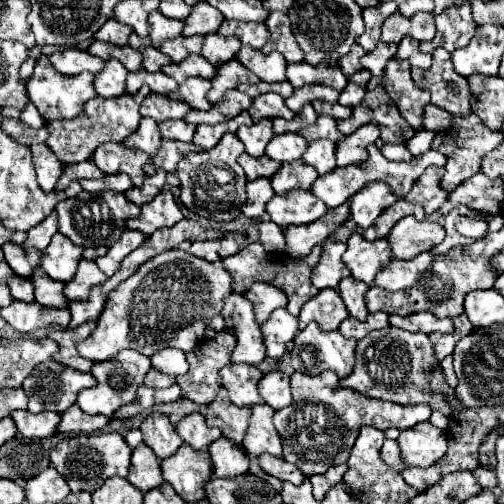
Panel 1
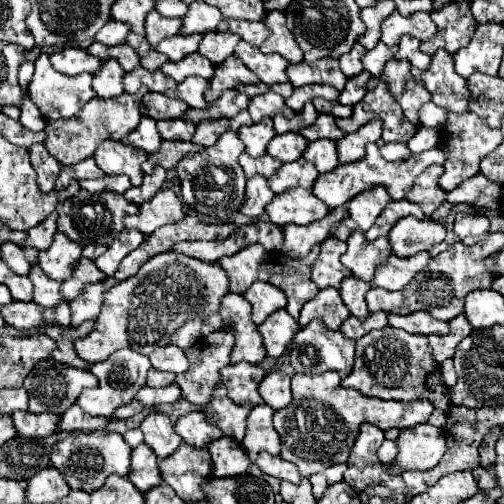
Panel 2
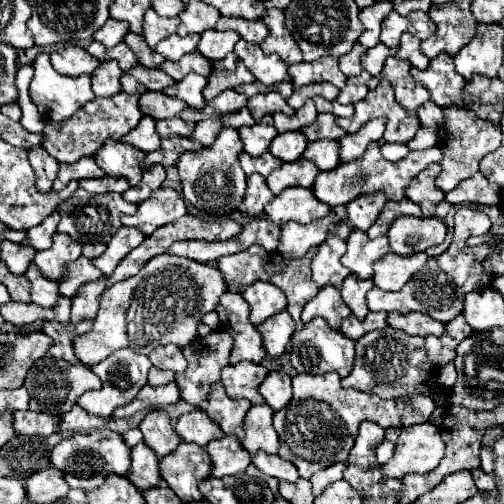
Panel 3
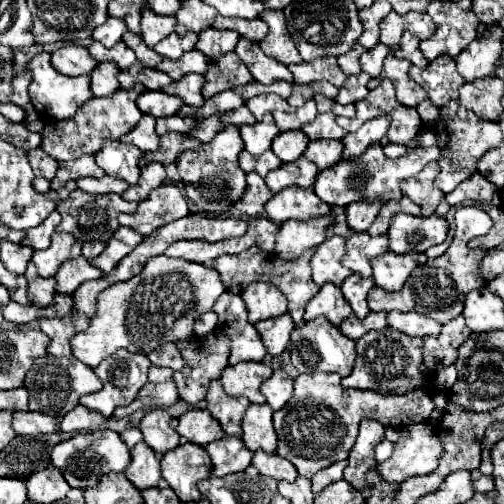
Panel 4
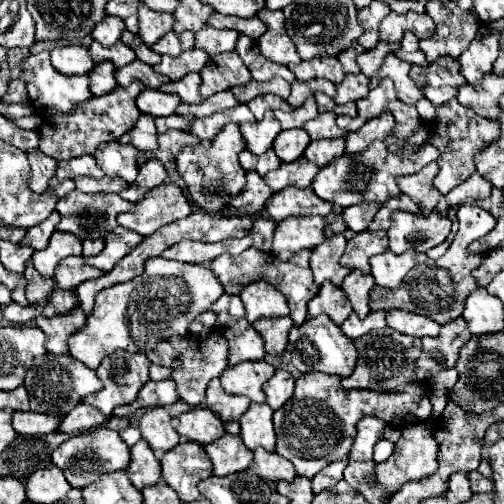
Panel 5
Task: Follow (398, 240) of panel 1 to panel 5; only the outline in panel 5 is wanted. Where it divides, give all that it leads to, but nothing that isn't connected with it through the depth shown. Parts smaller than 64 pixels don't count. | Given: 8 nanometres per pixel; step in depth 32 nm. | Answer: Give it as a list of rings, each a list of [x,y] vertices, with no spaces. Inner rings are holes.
[[[436,210],[430,216],[416,216],[408,212],[394,212],[392,226],[386,232],[390,250],[396,254],[414,250],[426,252],[446,240],[450,234],[450,220],[440,216]]]

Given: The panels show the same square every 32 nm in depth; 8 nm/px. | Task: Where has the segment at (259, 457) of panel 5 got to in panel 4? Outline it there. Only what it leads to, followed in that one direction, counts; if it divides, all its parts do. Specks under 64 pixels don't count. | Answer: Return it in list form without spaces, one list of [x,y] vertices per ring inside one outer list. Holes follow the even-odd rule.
[[[256,452],[252,458],[252,466],[258,468],[260,474],[276,478],[276,480],[286,480],[286,482],[294,482],[298,478],[298,472],[292,464],[288,464],[288,460],[280,458],[278,454],[266,454],[266,452]]]

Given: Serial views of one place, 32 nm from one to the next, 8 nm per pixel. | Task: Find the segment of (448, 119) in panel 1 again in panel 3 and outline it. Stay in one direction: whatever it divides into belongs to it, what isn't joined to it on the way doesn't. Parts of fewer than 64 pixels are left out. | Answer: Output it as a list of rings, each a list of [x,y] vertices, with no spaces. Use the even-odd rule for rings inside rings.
[[[430,100],[420,106],[418,114],[420,114],[420,124],[422,126],[434,126],[434,128],[438,128],[442,124],[442,120],[444,120],[444,112],[436,104],[432,104]]]

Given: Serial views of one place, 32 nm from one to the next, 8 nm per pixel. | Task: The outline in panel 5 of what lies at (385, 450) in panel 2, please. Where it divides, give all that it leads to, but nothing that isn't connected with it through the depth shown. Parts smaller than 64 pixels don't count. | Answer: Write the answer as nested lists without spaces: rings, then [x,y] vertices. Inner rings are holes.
[[[380,440],[378,444],[376,444],[376,450],[374,450],[374,460],[376,462],[384,462],[384,460],[388,460],[390,458],[390,454],[392,454],[392,442],[390,440]]]

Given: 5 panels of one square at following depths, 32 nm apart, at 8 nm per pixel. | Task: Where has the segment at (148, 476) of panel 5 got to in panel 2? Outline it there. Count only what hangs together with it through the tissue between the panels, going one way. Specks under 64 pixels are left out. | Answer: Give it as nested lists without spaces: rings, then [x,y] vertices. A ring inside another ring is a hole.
[[[138,444],[132,450],[132,464],[130,464],[128,480],[140,492],[146,492],[146,490],[162,484],[162,476],[160,476],[160,468],[158,468],[158,458],[156,458],[156,454],[146,444]]]

